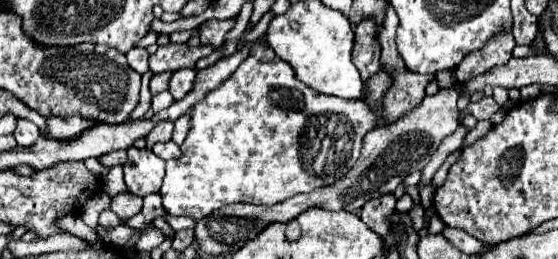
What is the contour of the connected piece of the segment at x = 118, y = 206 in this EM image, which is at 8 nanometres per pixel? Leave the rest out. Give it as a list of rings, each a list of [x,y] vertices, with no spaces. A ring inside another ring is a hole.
[[[122,192],[122,194],[112,196],[110,208],[112,208],[122,220],[126,220],[126,218],[136,216],[136,214],[142,210],[142,198],[140,198],[140,196],[134,196],[134,194],[130,194],[130,192]]]

